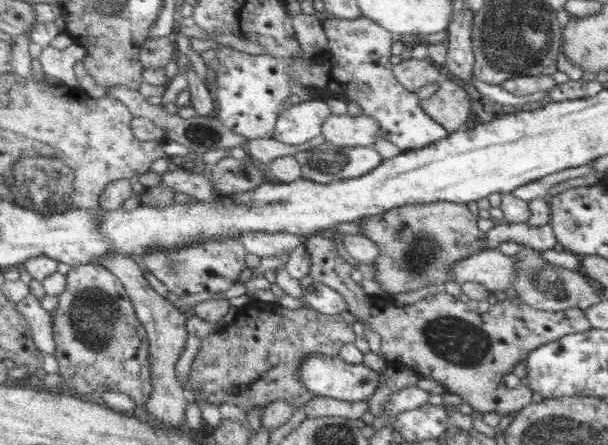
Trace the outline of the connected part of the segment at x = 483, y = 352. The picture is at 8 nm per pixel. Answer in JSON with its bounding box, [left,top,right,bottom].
[306,235,591,416]

